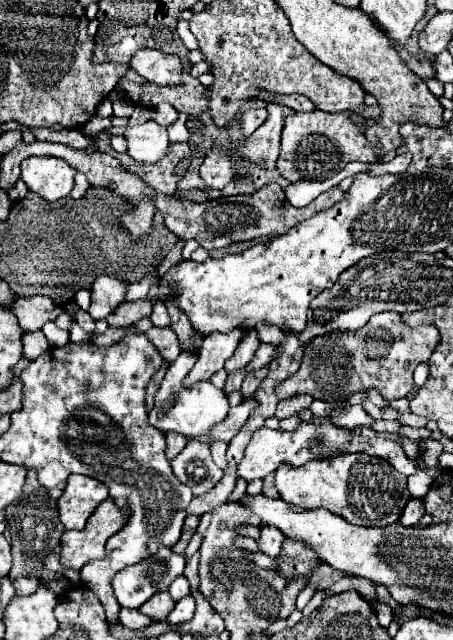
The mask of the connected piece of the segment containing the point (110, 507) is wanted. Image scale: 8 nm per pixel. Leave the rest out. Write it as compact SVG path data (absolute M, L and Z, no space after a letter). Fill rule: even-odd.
M107 497L89 517L83 531L65 531L61 537L61 565L79 571L87 561L105 557L105 543L129 519L129 507L119 507Z

